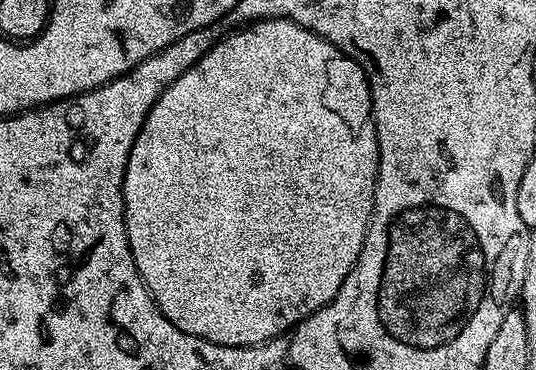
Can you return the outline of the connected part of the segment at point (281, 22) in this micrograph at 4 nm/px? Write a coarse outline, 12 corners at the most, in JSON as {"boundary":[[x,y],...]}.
{"boundary":[[285,18],[163,90],[122,179],[168,322],[266,344],[374,213],[366,71]]}

